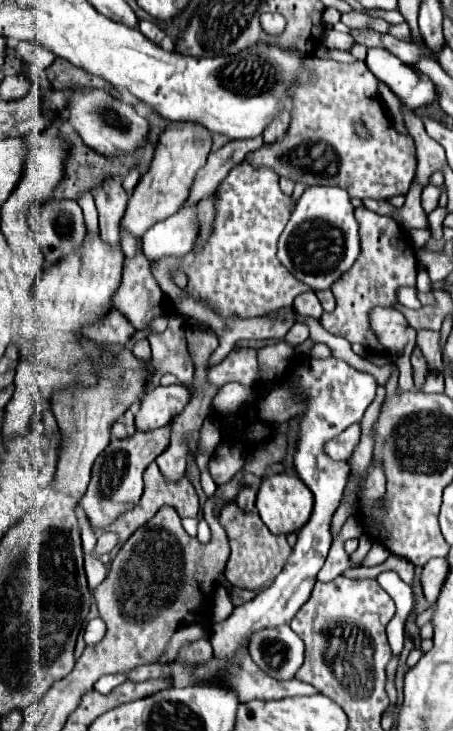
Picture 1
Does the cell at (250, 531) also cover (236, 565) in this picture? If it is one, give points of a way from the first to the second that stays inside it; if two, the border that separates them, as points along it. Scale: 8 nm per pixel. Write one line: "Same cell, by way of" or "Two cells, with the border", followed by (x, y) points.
Same cell, by way of (241, 560)

